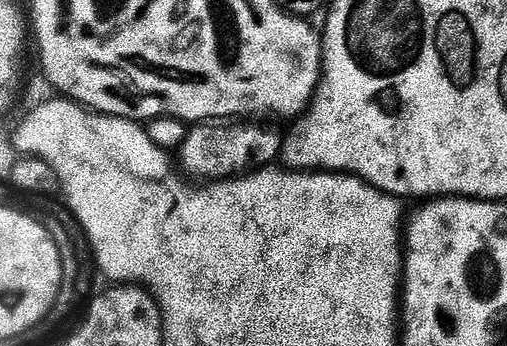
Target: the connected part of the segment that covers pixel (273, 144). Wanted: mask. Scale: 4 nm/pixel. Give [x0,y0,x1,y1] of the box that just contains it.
[178,121,281,181]

